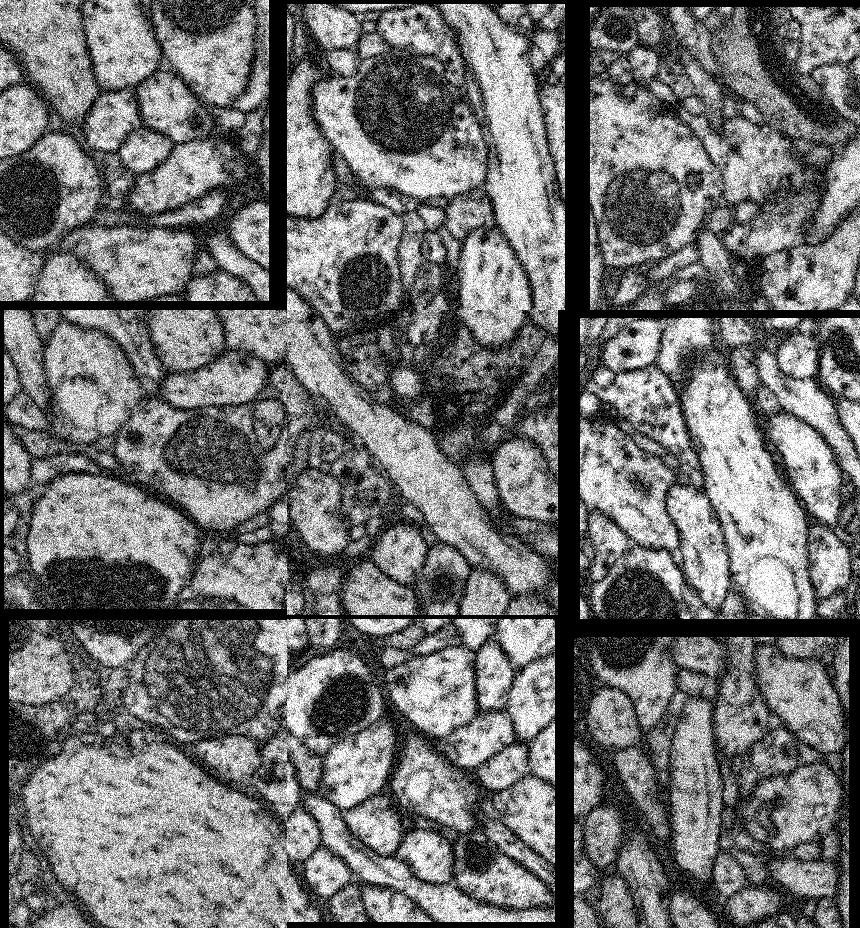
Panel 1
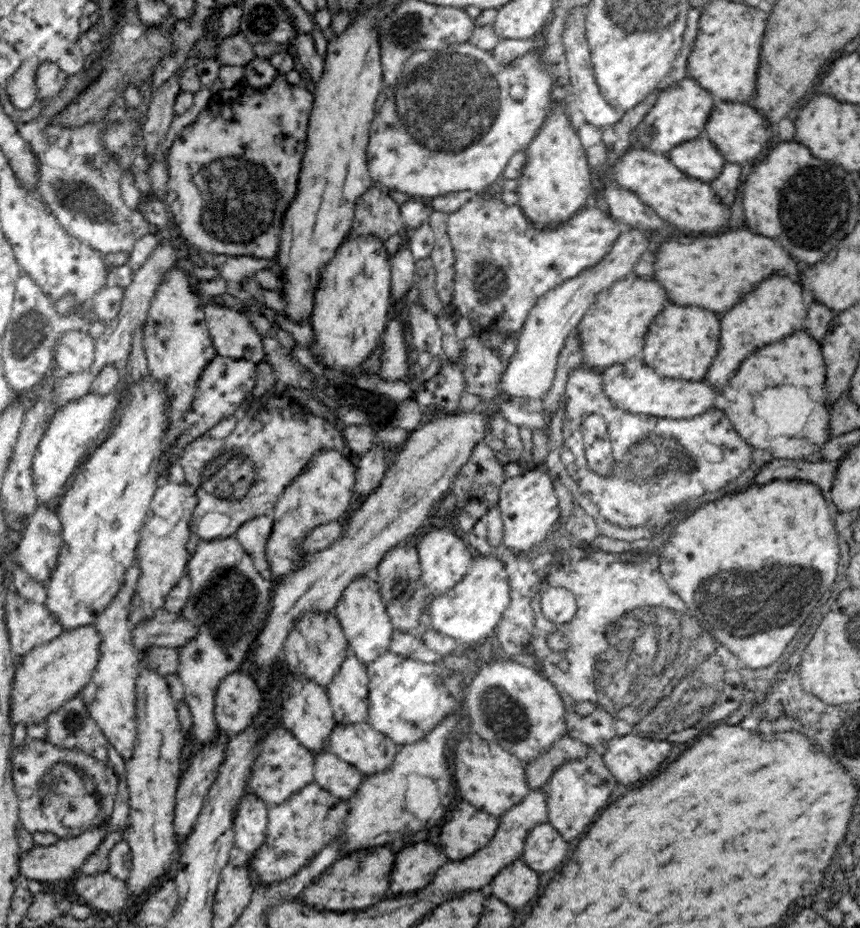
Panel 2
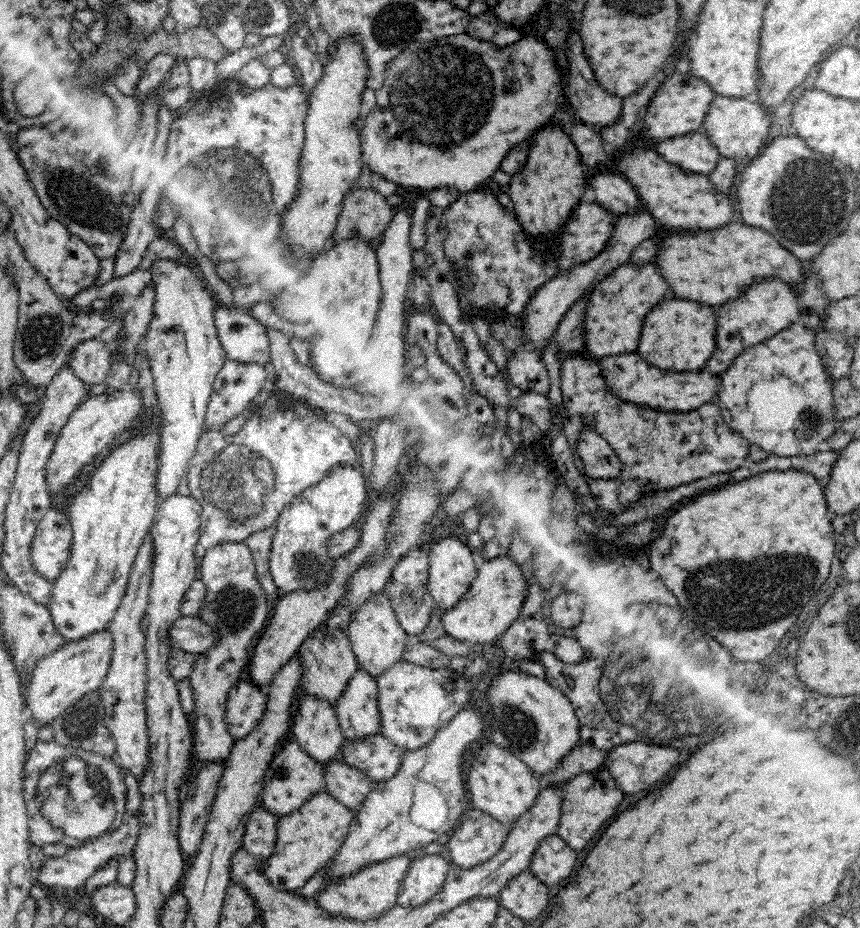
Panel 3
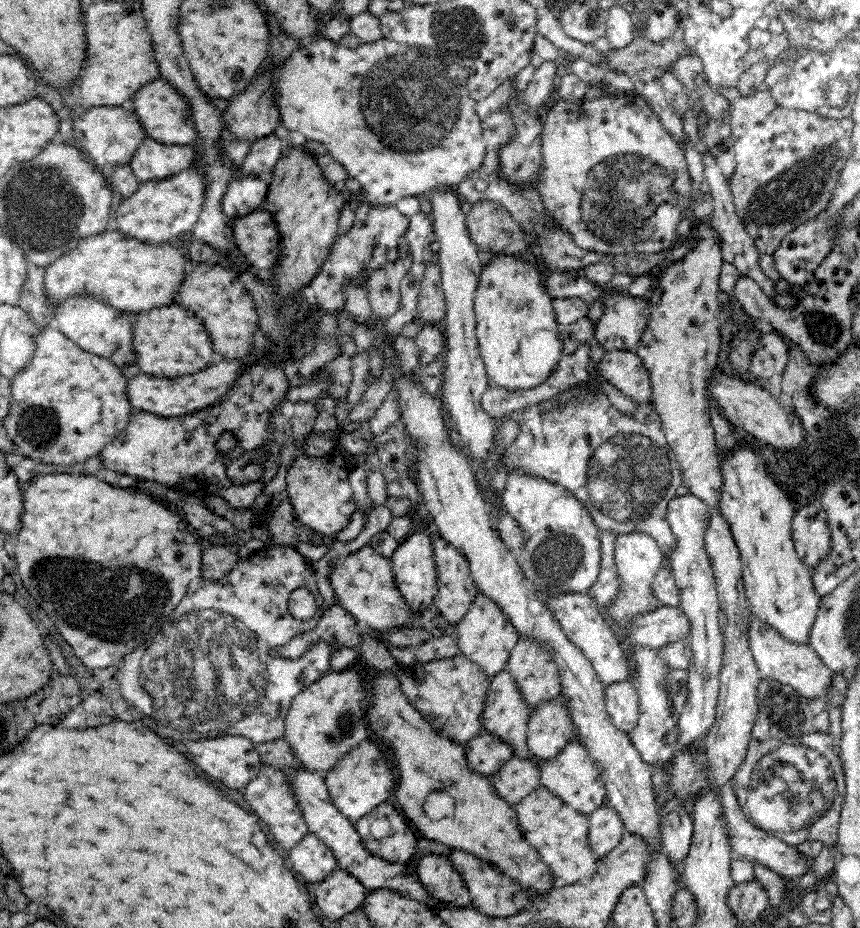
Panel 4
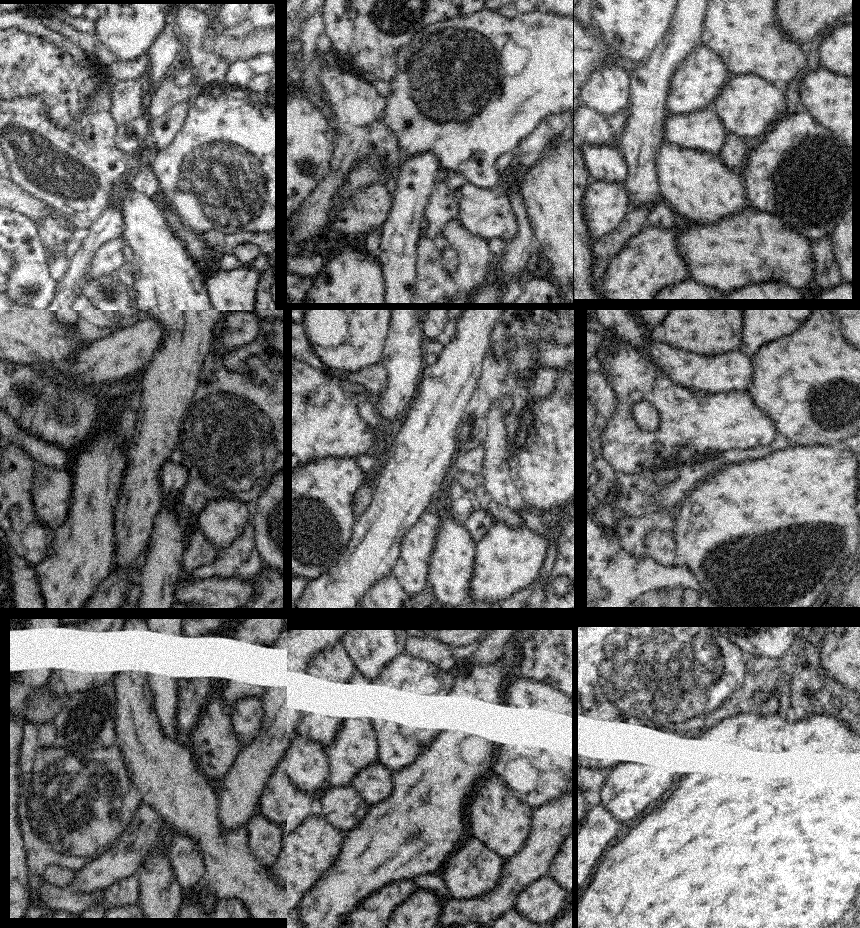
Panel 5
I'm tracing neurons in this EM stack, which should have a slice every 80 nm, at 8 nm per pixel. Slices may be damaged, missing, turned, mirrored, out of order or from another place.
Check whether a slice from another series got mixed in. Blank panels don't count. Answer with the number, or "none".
none

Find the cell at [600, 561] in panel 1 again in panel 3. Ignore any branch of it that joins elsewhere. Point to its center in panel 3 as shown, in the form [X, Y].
[260, 542]

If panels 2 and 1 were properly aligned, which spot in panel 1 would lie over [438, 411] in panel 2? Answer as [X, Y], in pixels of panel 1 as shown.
[406, 407]

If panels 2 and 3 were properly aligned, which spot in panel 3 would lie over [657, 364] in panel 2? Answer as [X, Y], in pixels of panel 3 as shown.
[650, 357]

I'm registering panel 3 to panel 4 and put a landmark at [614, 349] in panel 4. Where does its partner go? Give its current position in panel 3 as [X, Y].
[252, 356]

